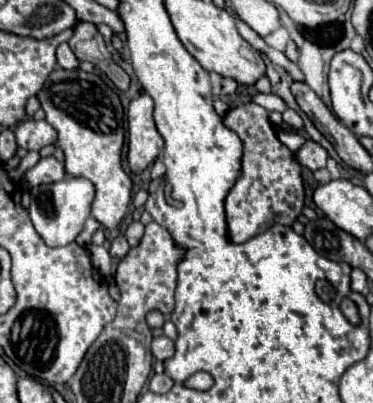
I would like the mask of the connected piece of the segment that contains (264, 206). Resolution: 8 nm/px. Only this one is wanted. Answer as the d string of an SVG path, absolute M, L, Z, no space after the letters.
M242 104L228 110L222 118L222 124L238 134L244 148L242 172L224 202L228 240L232 244L242 244L256 234L266 232L274 224L292 226L304 208L300 164L294 160L294 154L278 140L268 120L268 112L256 104Z

